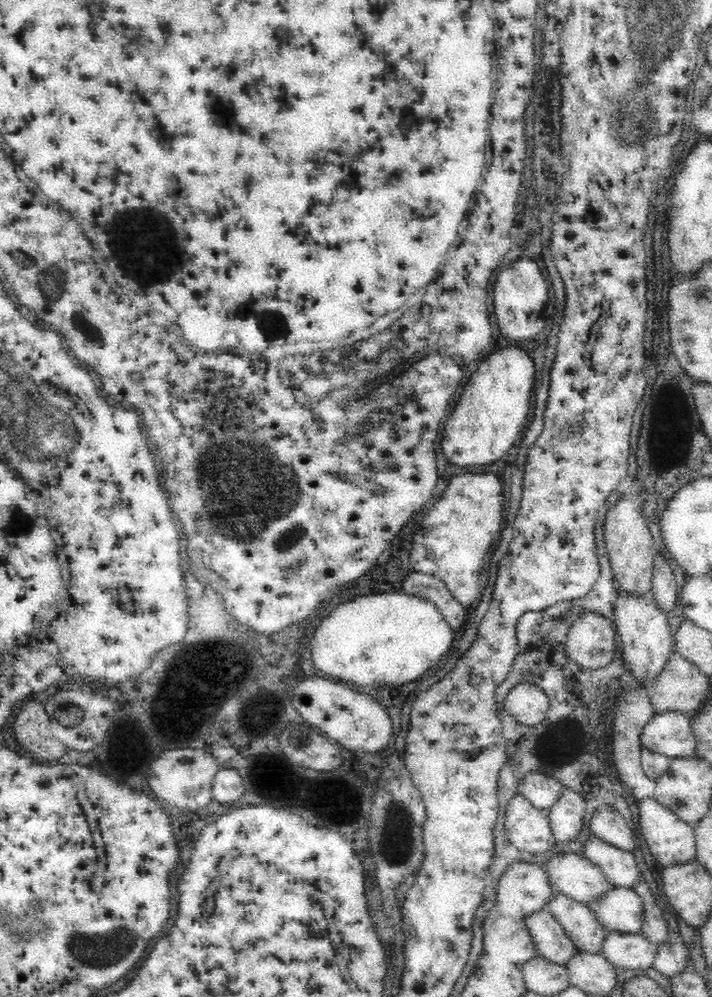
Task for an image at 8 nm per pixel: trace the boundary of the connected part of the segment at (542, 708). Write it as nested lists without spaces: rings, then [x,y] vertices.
[[[519,682],[504,697],[503,709],[528,726],[540,724],[549,710],[546,692],[534,682]]]

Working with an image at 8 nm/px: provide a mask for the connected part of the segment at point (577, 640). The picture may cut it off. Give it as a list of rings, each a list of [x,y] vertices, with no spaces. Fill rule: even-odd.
[[[598,611],[581,612],[566,633],[566,656],[578,666],[597,669],[615,656],[616,634]]]

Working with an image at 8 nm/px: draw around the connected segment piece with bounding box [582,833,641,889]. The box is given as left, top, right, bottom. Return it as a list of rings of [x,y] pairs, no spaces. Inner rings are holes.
[[[593,833],[584,842],[582,854],[602,871],[606,881],[612,885],[632,889],[633,881],[641,875],[632,852],[616,848]]]

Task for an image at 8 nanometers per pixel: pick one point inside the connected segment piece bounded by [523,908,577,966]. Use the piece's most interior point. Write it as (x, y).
(551, 942)

